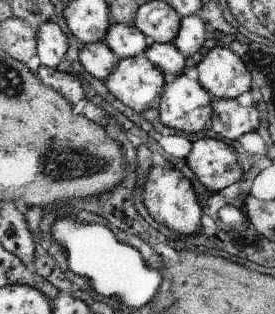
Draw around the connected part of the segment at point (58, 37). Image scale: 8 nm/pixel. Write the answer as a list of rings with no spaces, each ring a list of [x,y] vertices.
[[[42,22],[36,30],[36,54],[40,60],[40,66],[56,68],[60,58],[64,58],[68,50],[68,40],[60,32],[60,28],[54,22]]]

